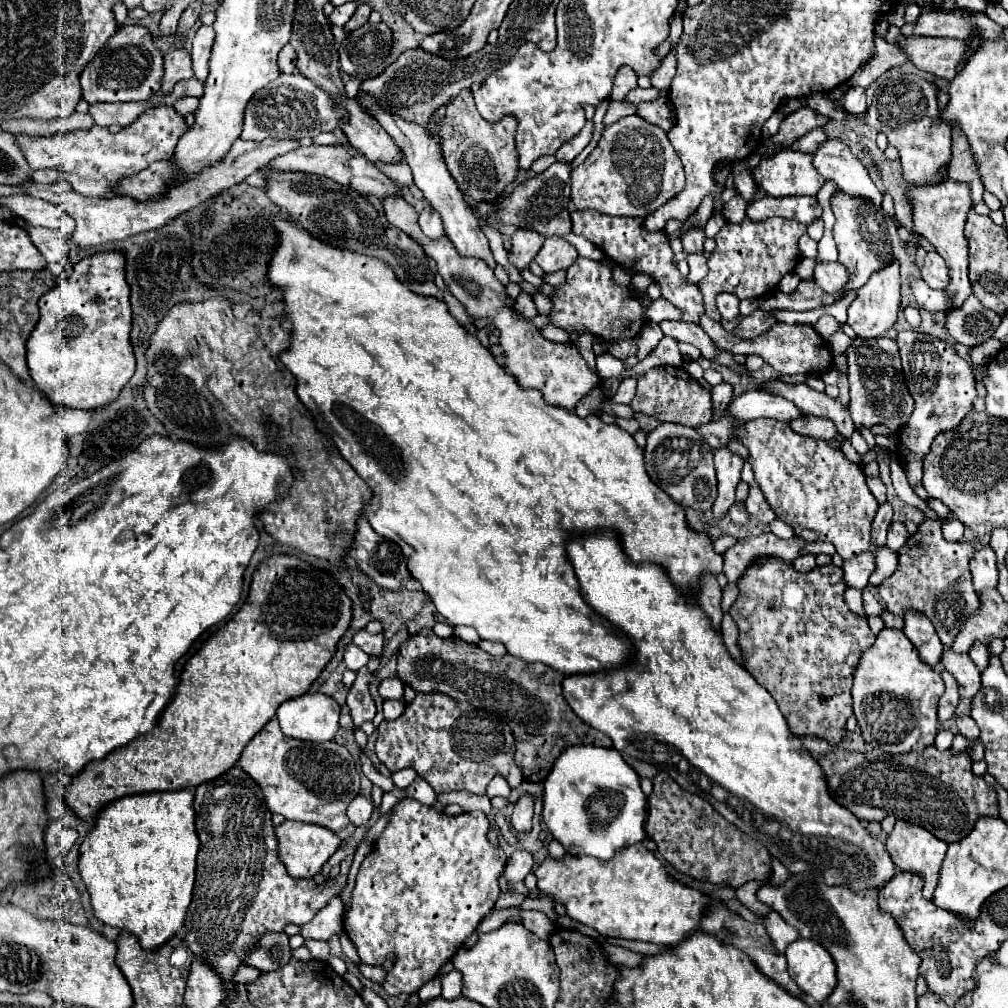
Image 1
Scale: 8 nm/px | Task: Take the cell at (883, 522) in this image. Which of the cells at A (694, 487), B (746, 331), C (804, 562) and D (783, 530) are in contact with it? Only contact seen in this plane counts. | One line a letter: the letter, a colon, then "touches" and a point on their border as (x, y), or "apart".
A: apart
B: apart
C: apart
D: apart

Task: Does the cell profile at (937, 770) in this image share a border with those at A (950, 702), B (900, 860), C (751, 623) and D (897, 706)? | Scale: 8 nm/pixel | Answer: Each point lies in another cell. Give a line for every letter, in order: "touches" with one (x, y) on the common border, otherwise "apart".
A: apart
B: touches (924, 828)
C: touches (819, 737)
D: touches (901, 753)

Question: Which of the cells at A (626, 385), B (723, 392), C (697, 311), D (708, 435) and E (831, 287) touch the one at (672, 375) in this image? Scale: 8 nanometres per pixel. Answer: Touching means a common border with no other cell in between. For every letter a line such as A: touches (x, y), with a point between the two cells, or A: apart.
A: touches (635, 392)
B: touches (712, 404)
C: apart
D: touches (703, 423)
E: apart

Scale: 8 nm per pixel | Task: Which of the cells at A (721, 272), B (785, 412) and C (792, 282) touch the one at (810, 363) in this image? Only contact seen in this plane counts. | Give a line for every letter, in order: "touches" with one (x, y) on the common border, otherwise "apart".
A: touches (711, 318)
B: apart
C: apart

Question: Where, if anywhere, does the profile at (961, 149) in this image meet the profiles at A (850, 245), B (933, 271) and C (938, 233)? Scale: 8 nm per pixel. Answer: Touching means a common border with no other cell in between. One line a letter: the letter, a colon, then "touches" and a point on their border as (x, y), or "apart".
A: apart
B: apart
C: touches (967, 187)

